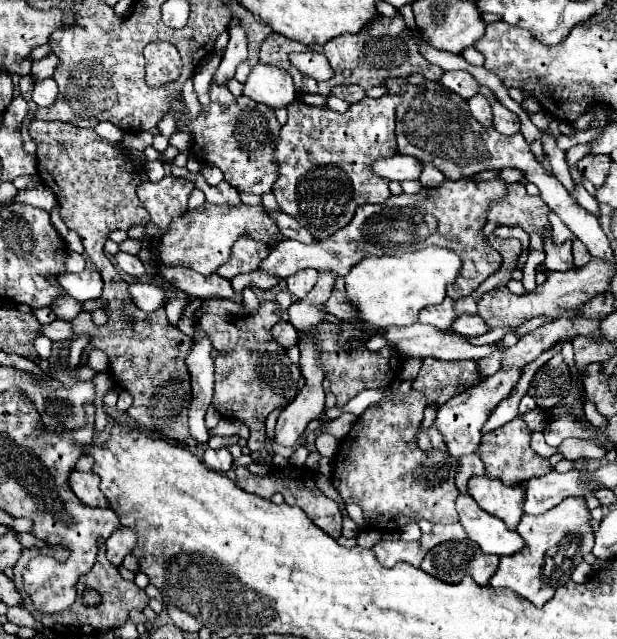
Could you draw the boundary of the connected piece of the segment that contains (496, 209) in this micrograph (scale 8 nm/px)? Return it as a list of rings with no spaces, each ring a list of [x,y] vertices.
[[[510,183],[506,197],[490,203],[488,221],[518,225],[526,233],[540,233],[540,237],[544,237],[544,233],[550,231],[548,213],[550,209],[540,197],[528,195],[522,183]]]

